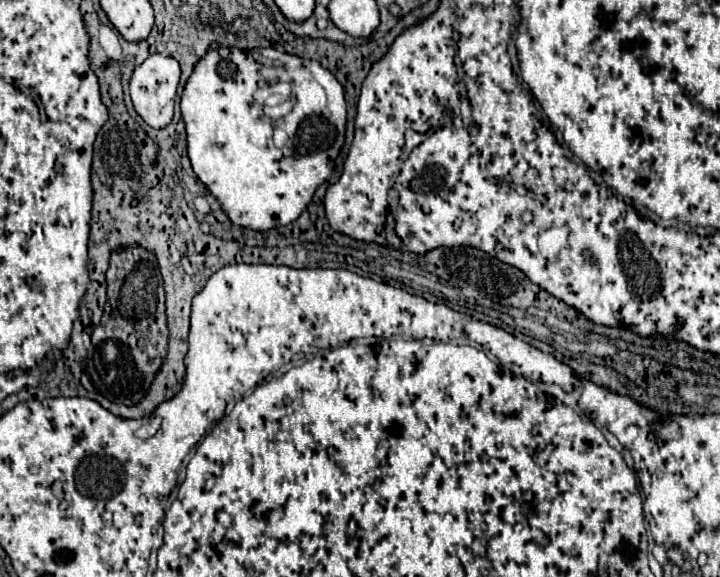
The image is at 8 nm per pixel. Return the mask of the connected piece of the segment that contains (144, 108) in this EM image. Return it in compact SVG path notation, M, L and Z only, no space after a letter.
M160 53L150 55L142 65L138 65L130 79L130 97L136 113L154 129L164 129L174 117L174 99L180 83L180 65L174 57Z

